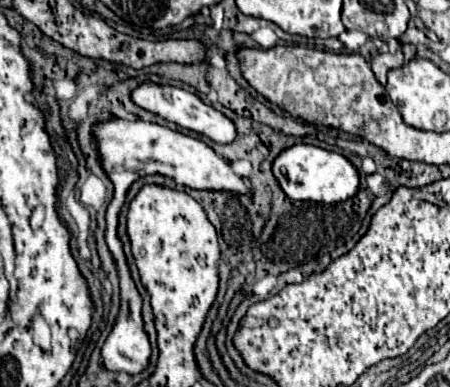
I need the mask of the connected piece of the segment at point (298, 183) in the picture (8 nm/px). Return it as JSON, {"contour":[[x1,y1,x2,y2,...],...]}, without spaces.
{"contour":[[299,143,281,151,273,161,273,173,285,195,299,201,341,203,345,199,351,199,359,191,359,171,355,169,355,165,347,157,315,145]]}

